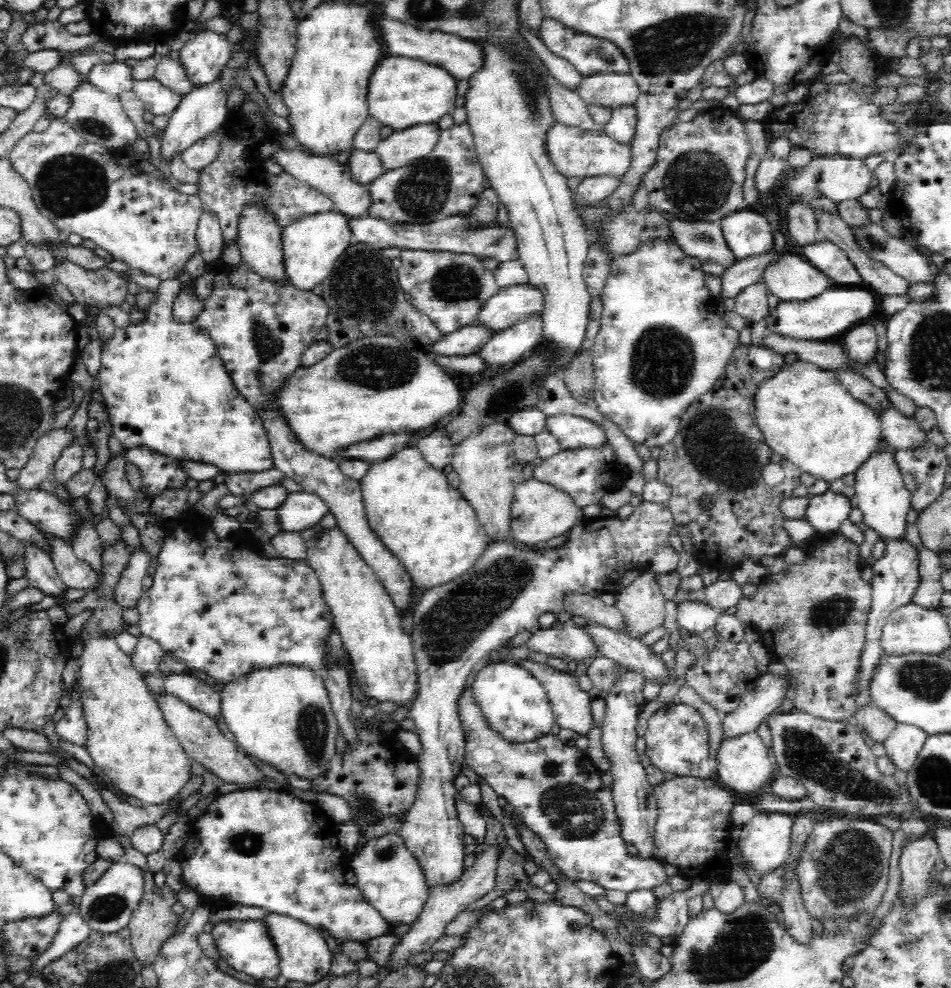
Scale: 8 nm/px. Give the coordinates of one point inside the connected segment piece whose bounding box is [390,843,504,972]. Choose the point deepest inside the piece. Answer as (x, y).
(443, 904)

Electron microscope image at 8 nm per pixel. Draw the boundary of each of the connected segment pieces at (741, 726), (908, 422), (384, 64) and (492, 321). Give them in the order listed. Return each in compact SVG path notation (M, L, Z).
M770 672L759 678L753 687L744 690L738 708L722 719L722 740L737 739L738 736L756 731L761 722L786 702L786 693L791 688L787 678L774 676Z
M890 402L877 414L881 423L882 436L890 447L907 449L917 447L924 439L926 433L919 427L913 417L901 414Z
M388 56L376 66L370 78L368 112L394 131L437 123L456 108L458 83L448 70L429 62L406 56Z
M529 284L501 288L481 306L475 325L491 334L512 326L534 311L543 308L543 296Z

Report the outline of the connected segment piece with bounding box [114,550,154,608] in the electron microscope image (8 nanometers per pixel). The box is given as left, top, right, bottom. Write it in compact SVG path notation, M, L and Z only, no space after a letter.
M148 551L133 552L130 554L125 569L121 572L115 588L116 602L124 607L135 607L141 594L144 592L144 576L152 564L152 554Z

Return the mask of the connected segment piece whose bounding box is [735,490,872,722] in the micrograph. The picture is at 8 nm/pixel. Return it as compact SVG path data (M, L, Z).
M831 490L810 497L803 519L816 533L801 548L804 562L788 564L780 572L768 574L750 598L742 595L736 604L736 619L744 627L748 626L756 631L773 660L789 670L796 689L796 698L792 700L793 709L832 722L846 722L857 712L858 697L852 695L852 684L866 642L867 617L871 609L872 585L862 580L864 564L860 558L859 546L854 540L848 540L839 530L850 512L855 510L843 494L836 494Z

